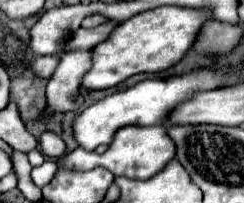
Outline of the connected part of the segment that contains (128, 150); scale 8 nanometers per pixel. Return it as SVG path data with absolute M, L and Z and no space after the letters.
M125 126L119 132L115 132L113 142L105 154L87 152L85 148L75 148L71 154L59 158L59 166L71 168L71 170L91 170L91 168L103 166L109 172L113 172L113 176L147 180L155 176L159 170L163 170L173 158L175 158L175 144L167 136L165 126Z

